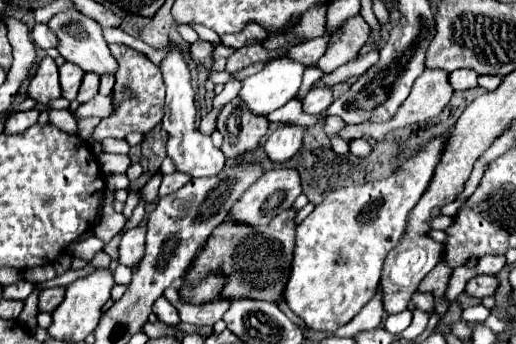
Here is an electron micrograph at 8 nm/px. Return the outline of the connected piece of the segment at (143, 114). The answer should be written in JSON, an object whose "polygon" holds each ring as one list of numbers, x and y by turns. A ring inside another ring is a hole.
{"polygon":[[110,45,110,51,114,59,118,61,116,71,116,83,112,91,112,117,106,117,100,121,100,125,94,129,94,135,90,139,106,139,116,137,124,139,128,133,150,133,156,125,162,121,164,113,164,89,162,89,162,75,158,73,158,65,154,65,146,55,134,51,126,45]]}

